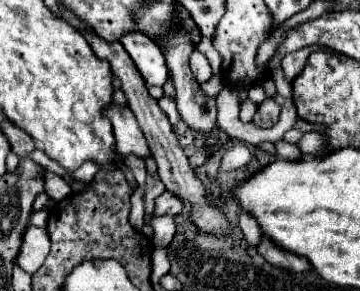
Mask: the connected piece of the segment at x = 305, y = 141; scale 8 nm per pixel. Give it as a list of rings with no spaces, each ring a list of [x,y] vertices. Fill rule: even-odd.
[[[305,133],[299,141],[299,149],[303,155],[319,155],[319,151],[323,151],[323,145],[325,137],[321,133]]]

